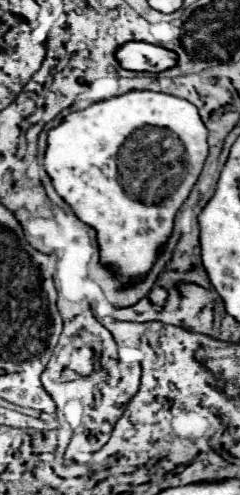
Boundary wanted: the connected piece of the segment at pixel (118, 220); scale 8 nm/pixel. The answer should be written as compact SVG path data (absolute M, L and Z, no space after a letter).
M132 90L128 94L122 94L122 96L116 96L116 98L108 98L108 100L102 100L102 102L96 102L96 104L84 108L84 110L72 112L70 116L64 118L64 122L60 126L56 126L56 128L50 130L50 134L48 134L48 148L46 148L46 156L44 156L44 168L46 168L48 176L52 178L56 192L72 206L74 214L84 224L88 224L88 226L92 226L96 230L96 234L98 234L98 246L100 246L100 258L102 258L104 264L112 266L114 274L120 280L128 280L128 282L134 284L140 278L144 278L150 272L150 268L154 266L156 256L158 256L158 248L172 234L172 224L174 224L174 216L176 216L178 208L188 198L194 182L198 180L198 176L202 172L204 160L208 156L208 140L206 138L208 138L208 130L202 124L202 118L200 118L198 108L194 104L190 104L184 98L176 98L176 96L162 94L162 92L150 92L150 90Z

